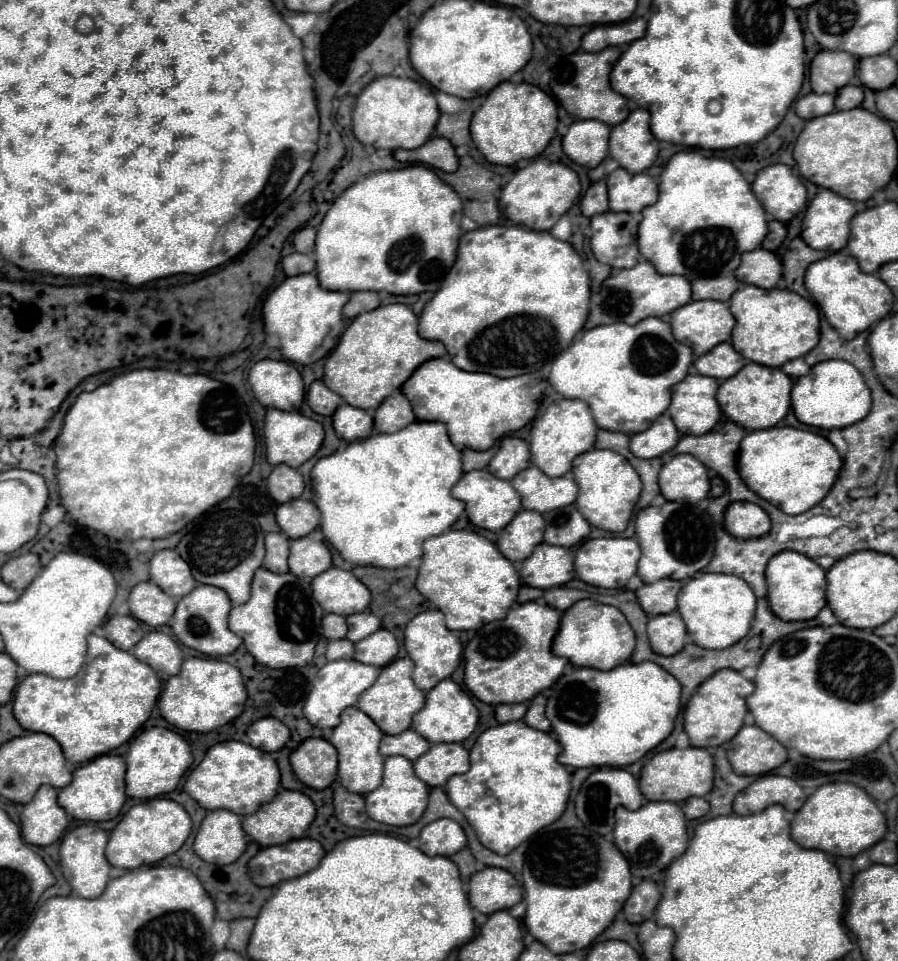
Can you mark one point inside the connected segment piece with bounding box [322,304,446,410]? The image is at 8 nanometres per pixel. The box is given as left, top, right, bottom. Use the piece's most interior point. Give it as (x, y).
(381, 348)

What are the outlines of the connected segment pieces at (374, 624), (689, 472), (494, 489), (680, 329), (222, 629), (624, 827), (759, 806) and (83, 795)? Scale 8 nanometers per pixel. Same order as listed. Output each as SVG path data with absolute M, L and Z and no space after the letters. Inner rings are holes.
M360 612L360 614L352 614L346 618L348 620L348 640L352 642L360 642L364 636L370 636L372 632L376 632L380 628L380 618L374 616L372 612Z
M680 454L674 456L658 476L660 492L666 500L676 502L700 502L710 492L710 478L704 464L700 464L694 456Z
M486 468L484 470L472 470L466 472L460 482L452 488L452 496L462 500L466 504L468 518L474 526L486 528L486 530L502 530L520 510L520 494L514 490L514 486L508 480L500 480L492 476Z
M692 300L672 312L672 332L676 340L688 344L694 356L702 356L720 342L728 342L736 324L726 302Z
M196 586L188 596L182 596L176 604L176 612L172 616L172 630L180 644L200 650L208 656L226 656L232 654L242 640L228 628L228 612L232 602L222 588L212 586Z
M646 802L634 812L626 808L616 808L614 842L624 854L624 858L630 862L632 874L638 878L648 878L664 870L674 858L684 854L684 850L688 848L686 818L674 802Z
M766 774L754 780L744 792L734 800L736 814L754 814L772 804L782 804L786 810L796 812L806 802L804 790L786 776Z
M104 754L94 760L90 760L86 766L74 770L74 780L58 790L58 804L78 820L88 820L88 822L102 822L102 820L112 820L120 814L122 804L126 800L126 784L124 784L124 772L126 764L120 756L116 754Z

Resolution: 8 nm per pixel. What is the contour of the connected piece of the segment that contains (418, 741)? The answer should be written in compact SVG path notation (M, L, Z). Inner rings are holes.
M408 728L402 734L396 734L396 736L384 736L380 742L380 754L382 756L398 754L398 756L404 756L408 760L416 760L418 756L428 752L428 748L430 748L428 740L424 740L412 728Z

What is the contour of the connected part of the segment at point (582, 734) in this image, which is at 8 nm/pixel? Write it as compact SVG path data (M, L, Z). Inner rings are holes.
M654 662L620 664L608 672L574 668L550 690L546 716L562 746L560 764L574 768L622 768L654 750L674 728L680 710L678 680Z

